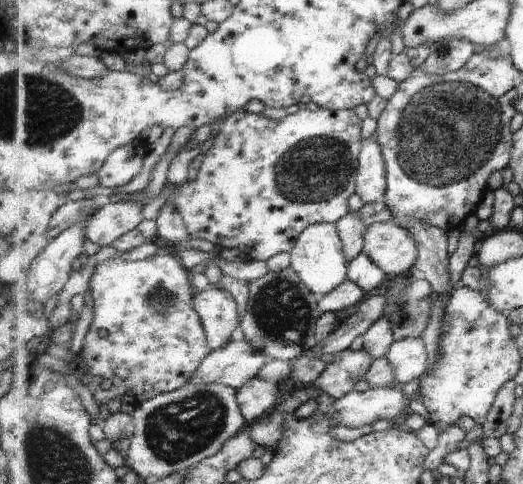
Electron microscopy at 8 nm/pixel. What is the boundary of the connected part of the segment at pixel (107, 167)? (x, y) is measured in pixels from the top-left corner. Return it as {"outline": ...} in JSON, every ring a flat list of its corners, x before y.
{"outline":[[139,139,131,144,114,150,97,173,101,186,125,186,143,170,143,157,147,154,147,145]]}

